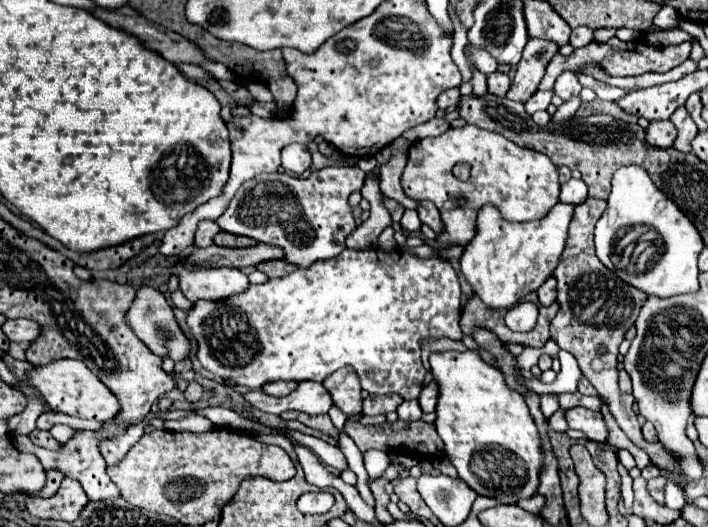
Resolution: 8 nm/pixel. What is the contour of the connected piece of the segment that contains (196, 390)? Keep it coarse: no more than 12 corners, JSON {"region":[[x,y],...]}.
{"region":[[191,381],[185,399],[195,403],[203,397],[203,387]]}

